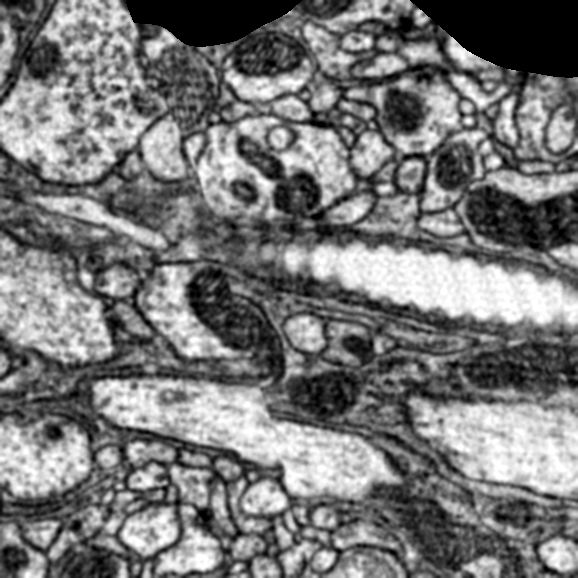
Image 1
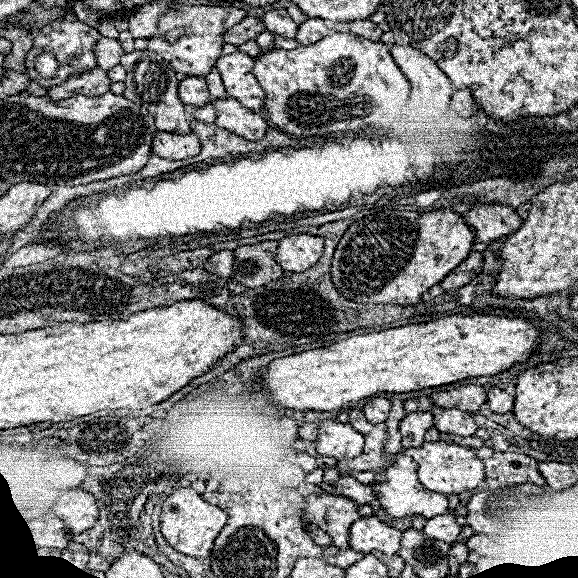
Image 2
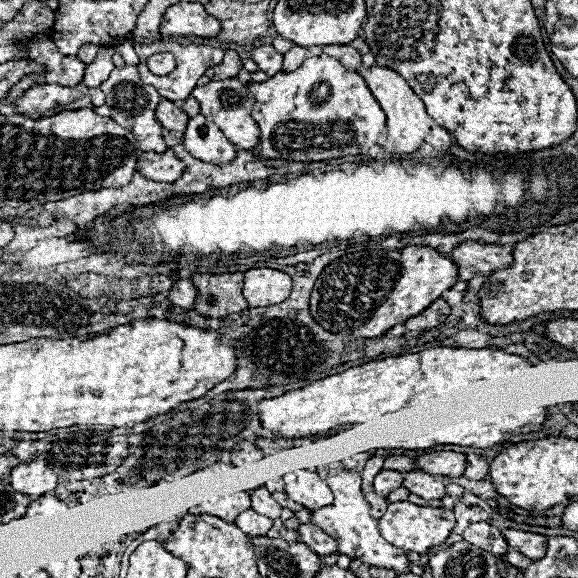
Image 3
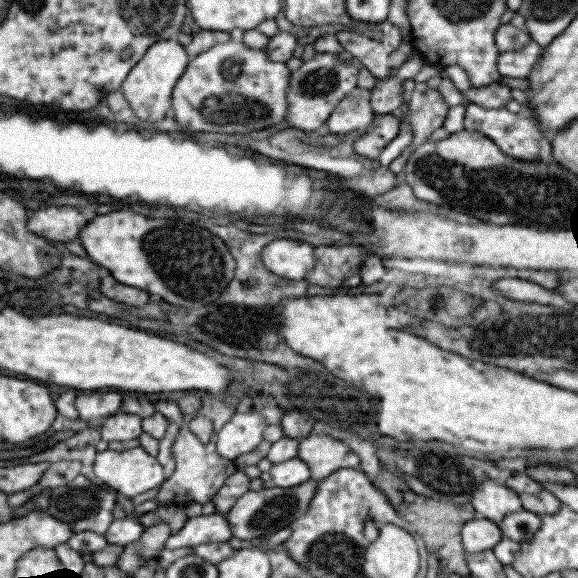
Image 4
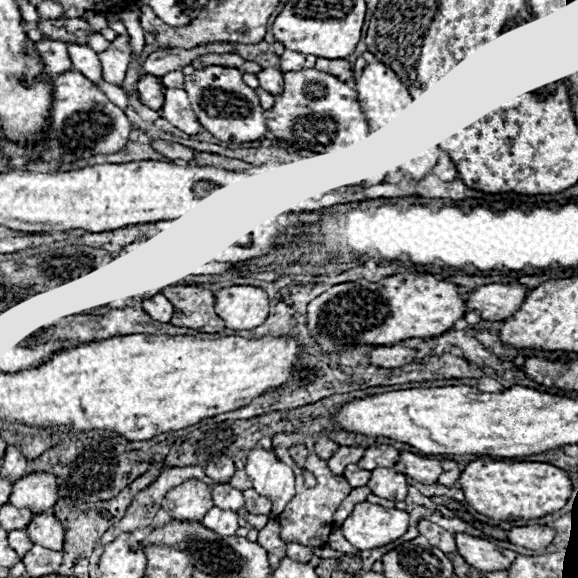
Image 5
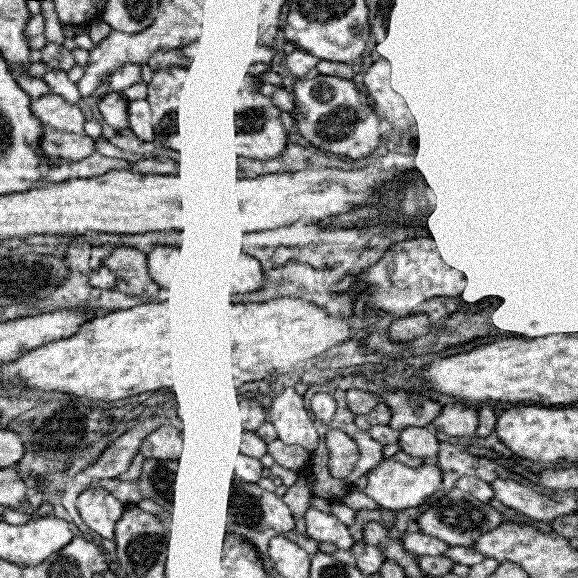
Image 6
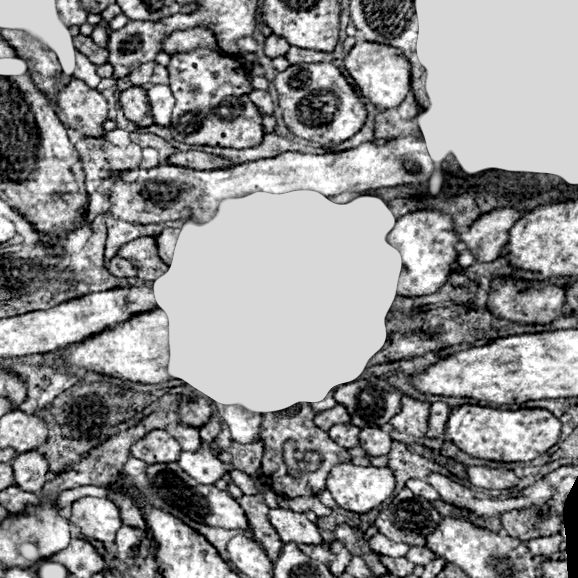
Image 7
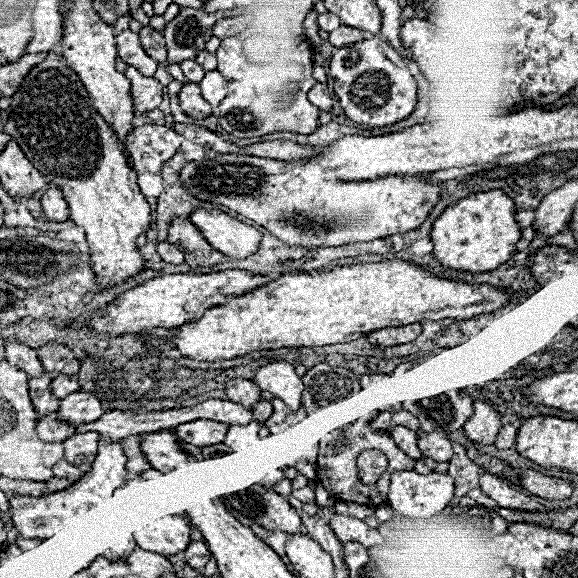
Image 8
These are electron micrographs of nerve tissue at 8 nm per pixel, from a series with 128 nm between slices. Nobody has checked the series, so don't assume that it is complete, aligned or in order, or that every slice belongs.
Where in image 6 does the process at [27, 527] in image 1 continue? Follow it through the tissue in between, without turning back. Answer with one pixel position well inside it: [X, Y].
[529, 502]

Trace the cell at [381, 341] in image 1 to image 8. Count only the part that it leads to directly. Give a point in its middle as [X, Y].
[171, 255]

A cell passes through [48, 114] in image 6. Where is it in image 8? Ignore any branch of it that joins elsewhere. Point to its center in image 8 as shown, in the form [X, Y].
[147, 93]

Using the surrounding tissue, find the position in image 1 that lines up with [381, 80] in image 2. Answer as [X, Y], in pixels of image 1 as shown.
[223, 160]

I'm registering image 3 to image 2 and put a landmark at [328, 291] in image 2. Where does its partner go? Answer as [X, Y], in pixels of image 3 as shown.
[300, 328]

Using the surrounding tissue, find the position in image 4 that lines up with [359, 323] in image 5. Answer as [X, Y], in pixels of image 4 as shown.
[172, 267]

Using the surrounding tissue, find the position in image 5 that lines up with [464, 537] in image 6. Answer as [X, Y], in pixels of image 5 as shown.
[420, 577]

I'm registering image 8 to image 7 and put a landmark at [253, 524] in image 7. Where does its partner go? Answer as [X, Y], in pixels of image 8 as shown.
[319, 537]

